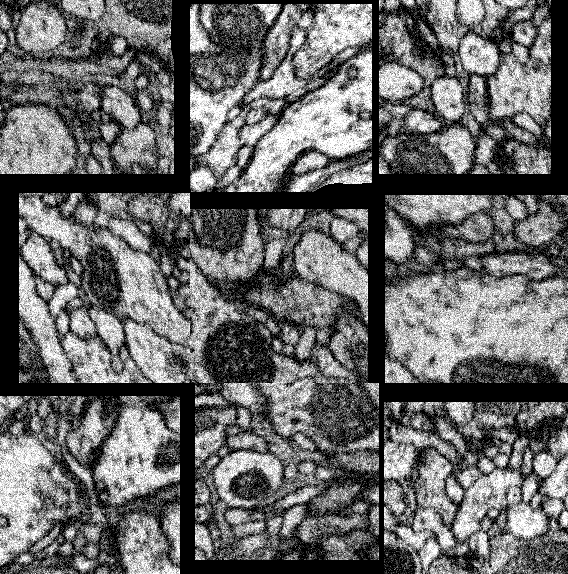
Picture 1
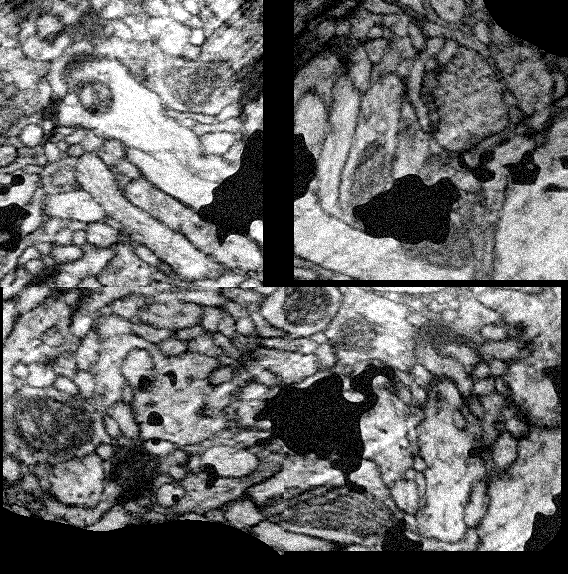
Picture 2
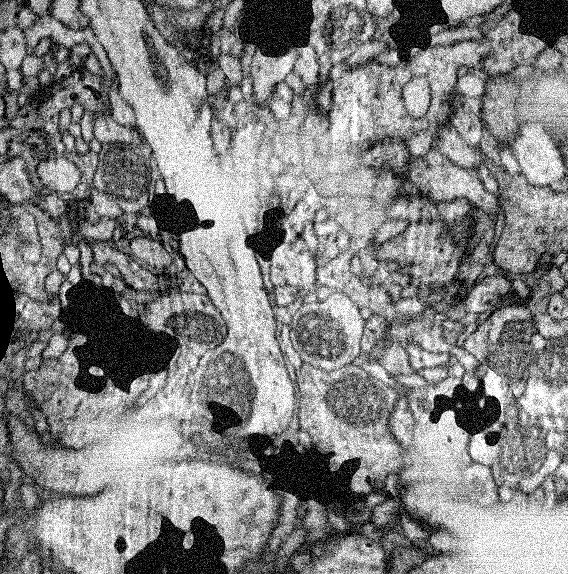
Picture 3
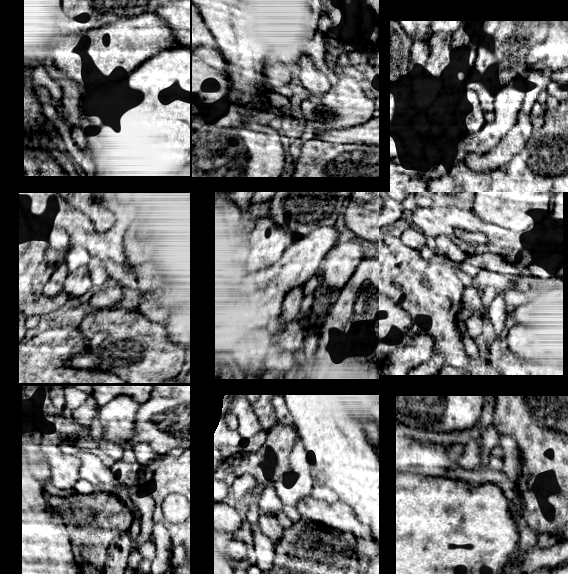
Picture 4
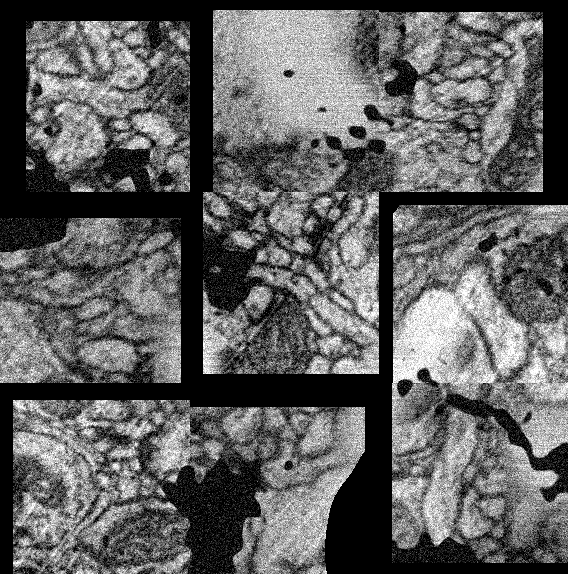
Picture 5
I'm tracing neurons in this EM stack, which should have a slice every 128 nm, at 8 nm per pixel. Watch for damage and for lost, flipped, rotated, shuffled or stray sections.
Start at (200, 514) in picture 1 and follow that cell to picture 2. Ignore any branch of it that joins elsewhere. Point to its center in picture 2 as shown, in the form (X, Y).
(300, 345)

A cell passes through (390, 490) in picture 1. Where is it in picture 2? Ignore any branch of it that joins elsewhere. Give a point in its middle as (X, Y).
(112, 152)

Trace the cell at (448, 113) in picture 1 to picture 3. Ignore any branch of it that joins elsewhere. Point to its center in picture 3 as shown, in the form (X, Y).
(489, 292)

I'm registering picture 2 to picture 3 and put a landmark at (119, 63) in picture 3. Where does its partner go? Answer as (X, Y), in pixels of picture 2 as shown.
(98, 40)

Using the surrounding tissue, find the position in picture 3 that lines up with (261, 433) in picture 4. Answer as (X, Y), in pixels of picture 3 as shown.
(68, 63)

